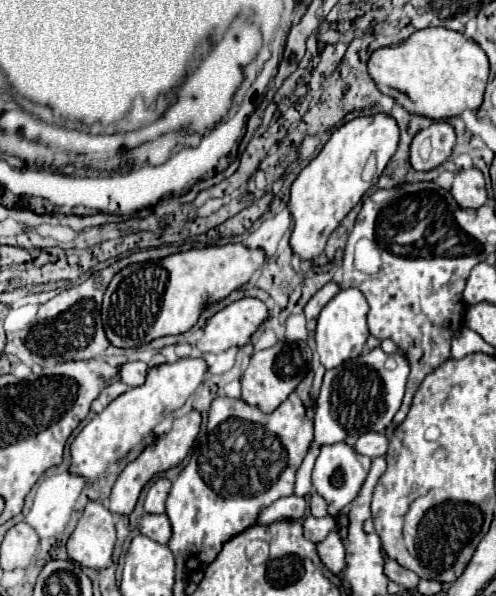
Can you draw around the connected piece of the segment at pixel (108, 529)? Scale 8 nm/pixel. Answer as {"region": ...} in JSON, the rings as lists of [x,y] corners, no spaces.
{"region":[[[88,502],[68,540],[68,556],[84,568],[102,570],[112,564],[114,544],[114,516],[104,504]]]}

